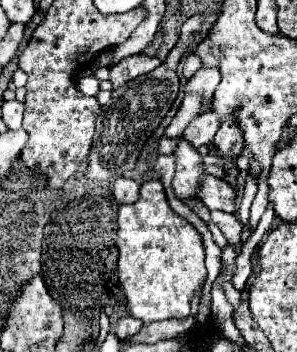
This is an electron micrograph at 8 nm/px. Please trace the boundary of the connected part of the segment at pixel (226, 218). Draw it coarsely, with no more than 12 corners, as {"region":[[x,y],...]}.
{"region":[[211,211],[211,221],[231,245],[239,241],[243,225],[235,215]]}

